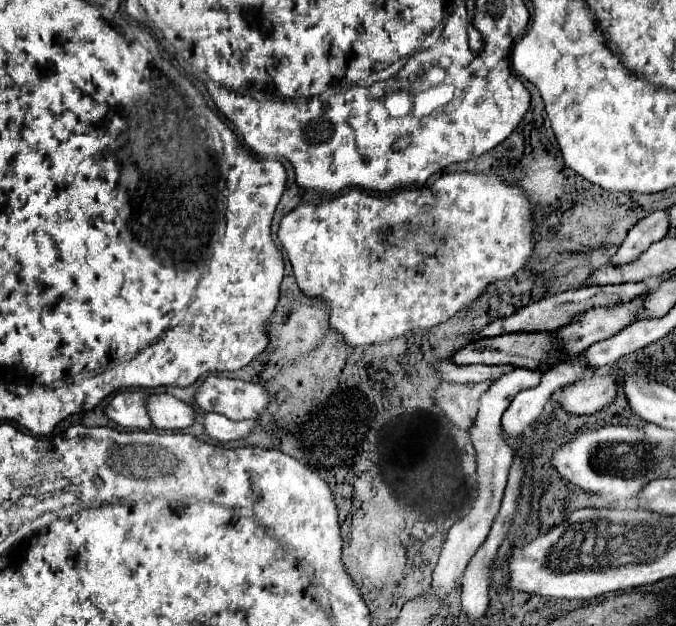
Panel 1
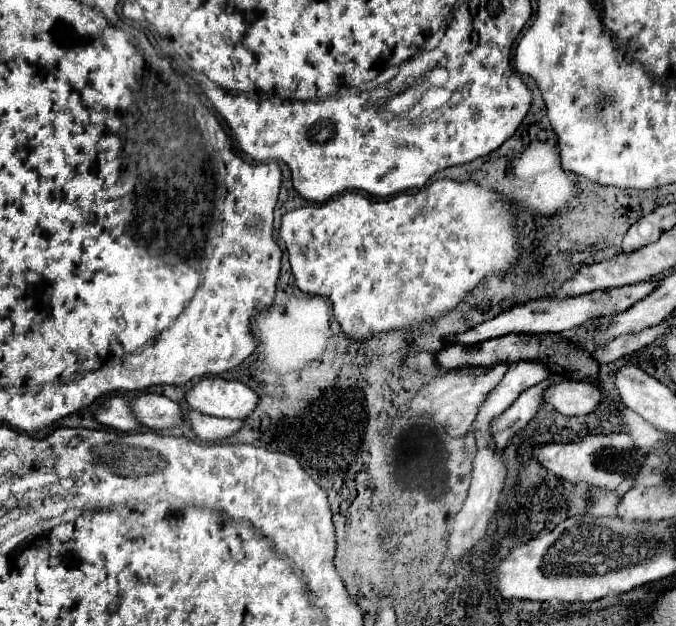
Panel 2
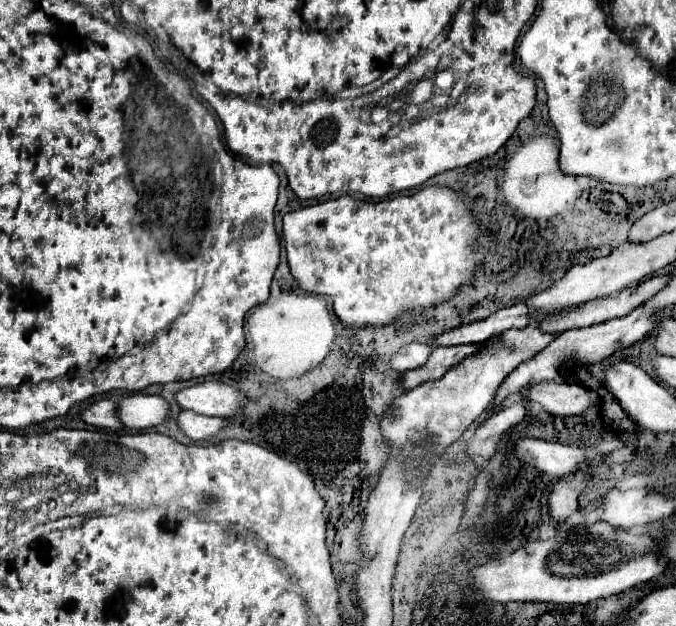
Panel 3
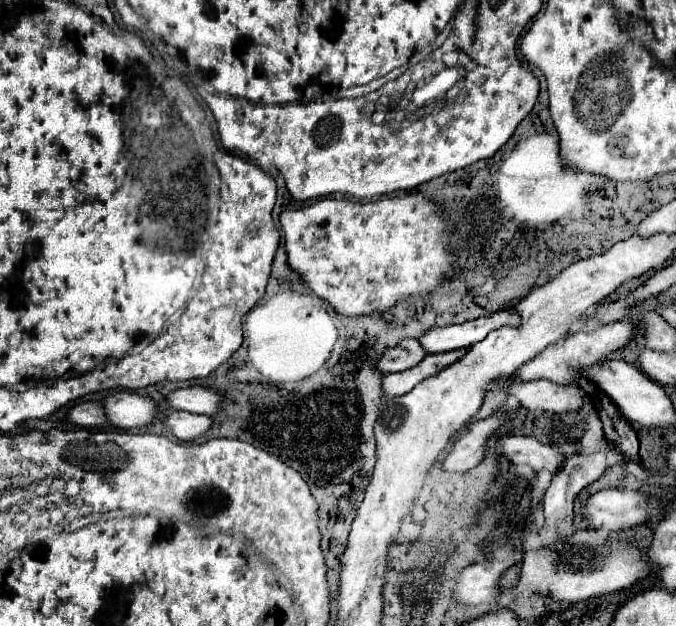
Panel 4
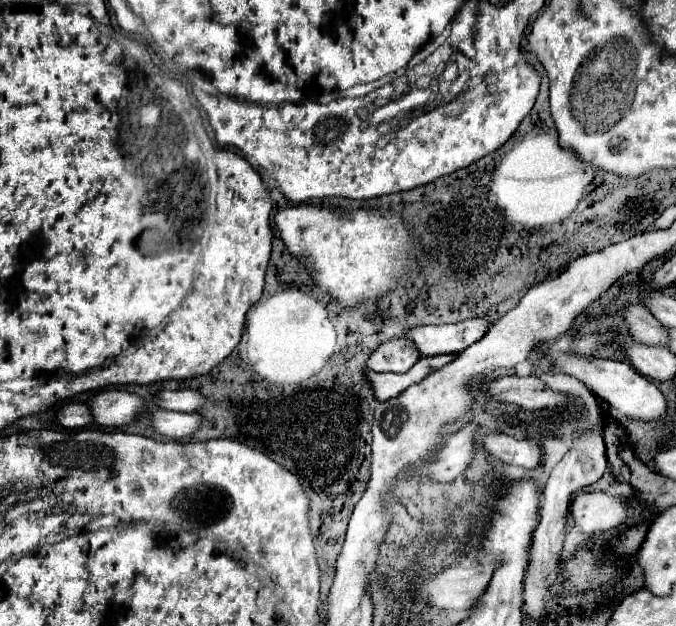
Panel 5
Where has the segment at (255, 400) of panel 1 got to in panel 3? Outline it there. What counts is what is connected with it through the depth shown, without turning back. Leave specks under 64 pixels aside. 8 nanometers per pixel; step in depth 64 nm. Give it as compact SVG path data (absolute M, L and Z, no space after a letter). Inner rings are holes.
M202 382L184 388L176 394L176 402L182 410L192 410L204 416L234 416L244 404L242 392L222 382Z

